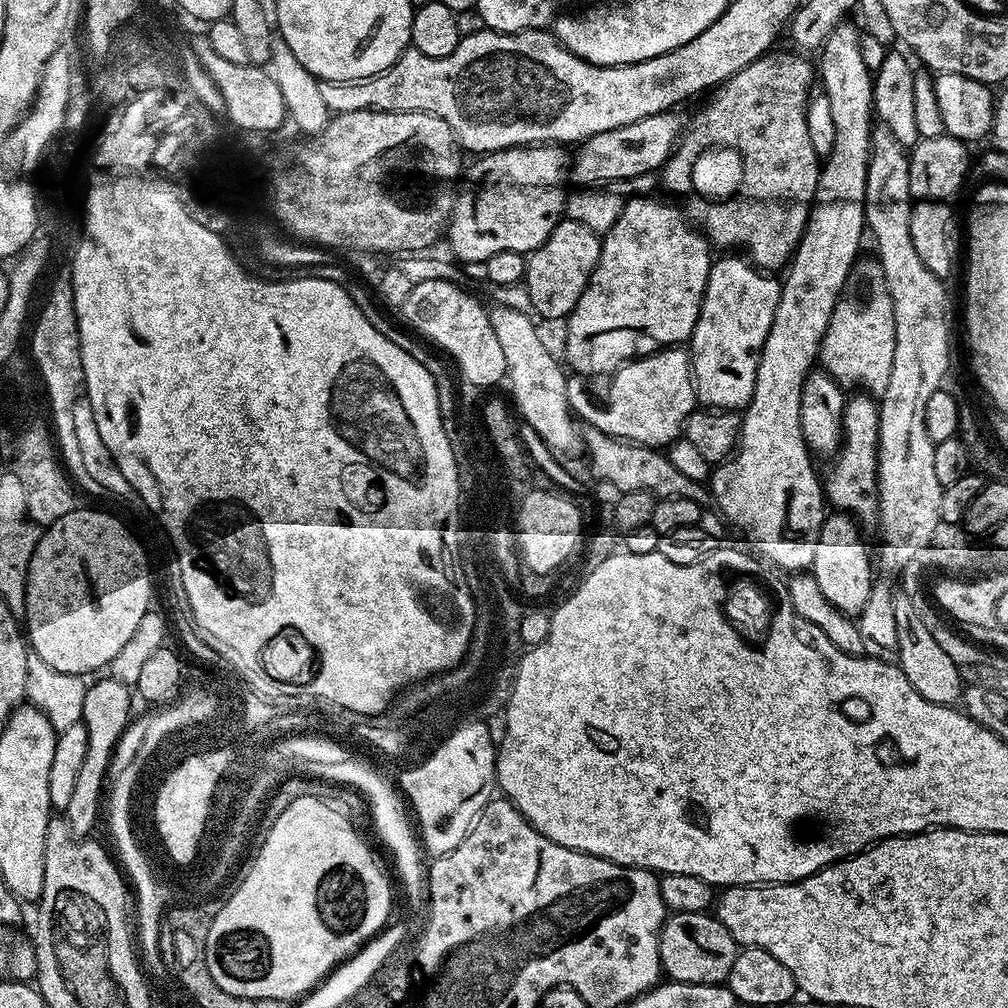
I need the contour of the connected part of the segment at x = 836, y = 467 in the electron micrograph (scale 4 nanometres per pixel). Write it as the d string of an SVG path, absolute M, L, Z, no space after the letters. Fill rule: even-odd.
M868 394L849 395L844 406L844 434L839 452L831 457L828 473L823 473L822 487L825 501L832 504L837 513L853 517L875 517L878 512L876 495L876 442L880 425L877 401Z

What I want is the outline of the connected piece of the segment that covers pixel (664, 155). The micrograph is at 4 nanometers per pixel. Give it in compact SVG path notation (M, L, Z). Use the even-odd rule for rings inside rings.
M669 110L667 112L659 112L658 114L650 114L650 118L642 118L638 122L630 122L630 126L618 126L614 130L606 130L602 134L594 134L591 136L590 139L583 141L575 149L574 152L574 159L571 161L570 164L570 176L573 181L577 180L577 185L583 186L585 189L592 190L595 189L597 186L616 186L616 183L619 180L636 180L639 176L644 176L647 172L656 172L659 173L661 169L663 169L664 165L668 163L668 159L672 157L672 153L682 135L682 123L680 124L680 115L681 113L676 110Z

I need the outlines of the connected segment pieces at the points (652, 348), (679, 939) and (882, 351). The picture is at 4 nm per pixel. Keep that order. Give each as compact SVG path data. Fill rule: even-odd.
M636 196L625 203L618 222L603 233L600 257L590 274L590 282L566 318L565 357L573 373L585 378L607 377L633 358L691 341L714 256L708 253L710 245L707 239L685 219L682 212L681 216L674 205L664 200Z
M708 912L671 913L660 931L660 967L669 981L677 980L687 984L724 984L730 974L730 966L734 966L737 951L738 945L730 930L726 930L726 926L722 926L722 922Z
M883 287L870 289L868 300L861 304L837 304L818 360L823 371L841 386L857 384L860 387L857 389L868 394L882 394L886 390L890 366L894 362L894 310Z

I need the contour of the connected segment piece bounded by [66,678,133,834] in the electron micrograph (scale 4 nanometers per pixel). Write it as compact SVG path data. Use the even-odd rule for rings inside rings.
M105 678L95 684L89 683L86 694L86 706L84 707L83 724L86 726L88 735L88 746L86 748L86 762L82 762L82 770L78 774L78 783L74 785L74 794L70 797L70 806L66 810L68 827L77 834L88 834L96 824L96 819L102 816L102 806L100 810L100 787L104 784L104 775L108 772L108 763L112 760L112 751L116 748L116 743L120 740L120 735L124 732L124 727L128 724L128 715L132 712L132 696L129 685L118 682L111 678Z

